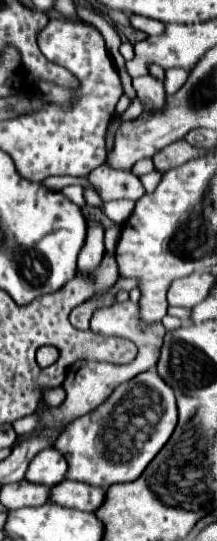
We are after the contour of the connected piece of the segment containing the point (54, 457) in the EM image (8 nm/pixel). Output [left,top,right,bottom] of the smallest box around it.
[25,449,69,487]

